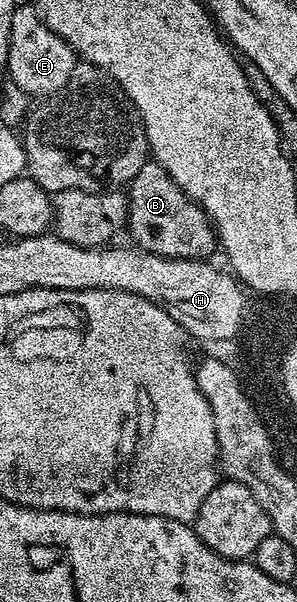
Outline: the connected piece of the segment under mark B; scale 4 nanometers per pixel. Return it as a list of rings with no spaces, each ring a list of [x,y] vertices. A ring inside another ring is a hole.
[[[148,160],[133,176],[126,187],[127,225],[126,233],[144,254],[156,254],[162,258],[194,258],[207,260],[217,250],[217,235],[211,219],[191,197],[161,168],[161,164]]]

